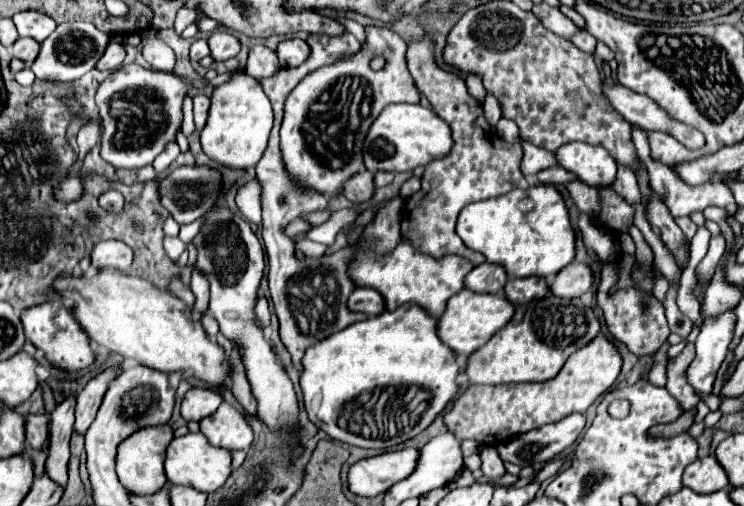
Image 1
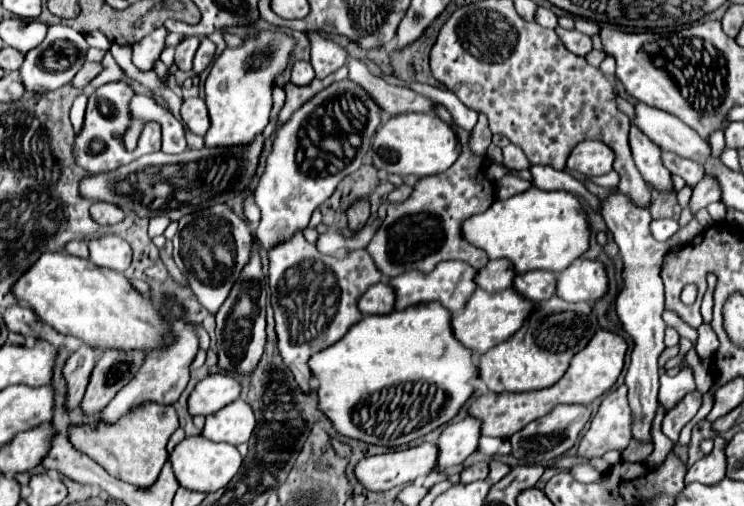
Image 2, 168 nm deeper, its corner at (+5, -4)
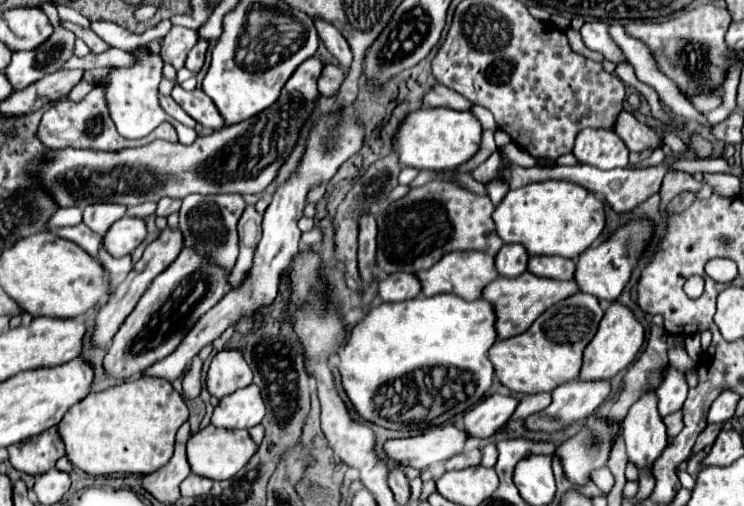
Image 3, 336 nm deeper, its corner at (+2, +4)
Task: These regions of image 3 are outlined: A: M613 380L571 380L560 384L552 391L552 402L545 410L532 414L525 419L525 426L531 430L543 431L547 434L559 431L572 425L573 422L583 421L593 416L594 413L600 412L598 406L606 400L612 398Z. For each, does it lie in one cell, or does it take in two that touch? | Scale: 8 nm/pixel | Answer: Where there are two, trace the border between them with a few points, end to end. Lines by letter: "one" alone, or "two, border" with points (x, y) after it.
A: one

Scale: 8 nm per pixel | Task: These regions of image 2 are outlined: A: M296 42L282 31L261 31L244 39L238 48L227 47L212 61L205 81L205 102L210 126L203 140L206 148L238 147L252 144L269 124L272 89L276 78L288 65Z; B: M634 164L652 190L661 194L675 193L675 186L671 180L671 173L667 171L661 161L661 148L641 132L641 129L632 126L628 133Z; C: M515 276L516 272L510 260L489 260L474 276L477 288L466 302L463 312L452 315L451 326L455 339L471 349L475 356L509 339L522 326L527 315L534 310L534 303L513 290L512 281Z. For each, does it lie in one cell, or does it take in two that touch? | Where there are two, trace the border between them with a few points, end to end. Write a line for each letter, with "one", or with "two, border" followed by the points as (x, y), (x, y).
A: one
B: one
C: two, border (477, 287), (492, 292), (511, 287)

